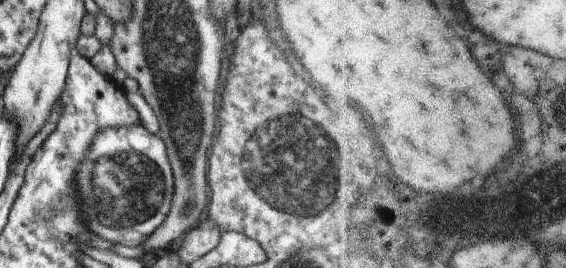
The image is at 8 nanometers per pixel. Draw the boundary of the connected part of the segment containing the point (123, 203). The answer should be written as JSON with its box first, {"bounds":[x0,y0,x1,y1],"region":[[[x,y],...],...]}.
{"bounds":[74,123,174,247],"region":[[[141,123],[99,130],[90,143],[86,159],[79,162],[75,170],[74,183],[78,186],[80,209],[88,231],[111,243],[129,247],[141,245],[165,221],[174,194],[174,173],[167,146],[158,134],[149,132]]]}

